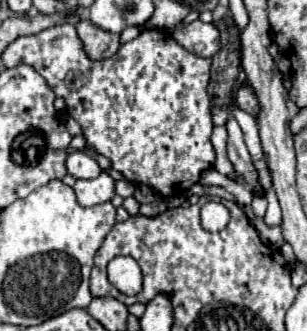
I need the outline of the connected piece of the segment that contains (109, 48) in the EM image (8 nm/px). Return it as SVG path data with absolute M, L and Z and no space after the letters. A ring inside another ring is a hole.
M80 21L80 25L76 25L76 29L78 29L78 37L82 41L86 55L94 61L112 57L120 47L120 43L118 43L120 35L112 37L112 33L104 33L102 29L88 25L88 21Z

